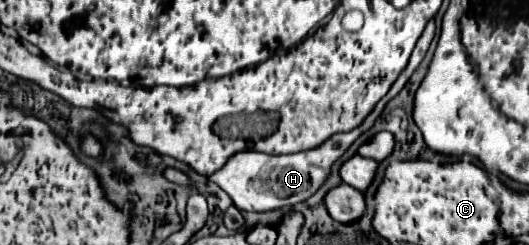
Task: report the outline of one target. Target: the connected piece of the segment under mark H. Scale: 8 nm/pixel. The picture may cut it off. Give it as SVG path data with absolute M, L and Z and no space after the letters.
M430 20L426 30L422 32L422 36L420 36L420 40L418 40L418 44L416 44L416 48L414 48L414 52L410 56L410 64L404 68L402 76L394 82L394 88L390 88L386 98L382 98L380 104L376 104L374 112L370 112L370 116L366 116L366 120L358 128L354 128L352 132L332 136L330 140L326 140L326 144L322 144L318 148L312 148L312 150L306 150L306 152L298 152L298 154L274 156L274 154L258 152L258 150L238 152L226 162L224 168L210 174L210 180L214 180L224 192L228 192L234 206L238 210L242 210L242 212L268 212L268 210L278 210L278 208L286 208L286 206L292 208L292 206L296 206L300 202L306 202L310 198L310 194L316 194L318 188L326 182L326 178L330 176L332 164L346 154L346 150L352 146L352 142L358 136L362 136L366 130L370 130L374 126L376 118L382 114L386 104L404 88L404 84L410 80L412 72L418 68L424 54L428 52L432 38L434 38L434 20Z

